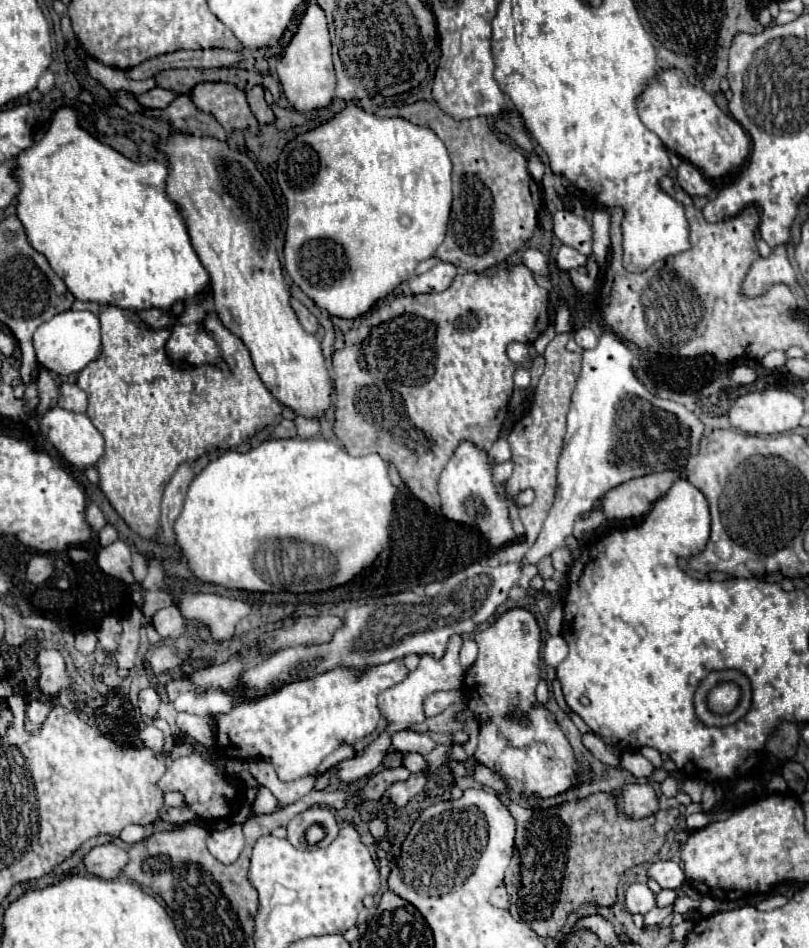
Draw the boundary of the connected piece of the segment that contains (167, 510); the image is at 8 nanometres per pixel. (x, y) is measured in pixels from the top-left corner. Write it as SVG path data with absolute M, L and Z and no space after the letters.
M185 461L183 465L179 465L179 469L175 471L175 475L171 477L171 481L165 487L163 503L161 503L161 525L163 525L163 541L169 543L169 545L175 545L173 523L183 509L185 491L187 491L193 477L195 477L193 463Z

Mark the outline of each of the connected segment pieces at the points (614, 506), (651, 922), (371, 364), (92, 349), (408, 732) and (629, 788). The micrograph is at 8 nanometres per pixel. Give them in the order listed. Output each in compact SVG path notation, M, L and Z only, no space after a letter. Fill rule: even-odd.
M663 471L631 479L607 491L603 501L603 513L609 519L641 517L649 511L649 505L663 497L677 479L679 471Z
M653 907L647 915L645 915L645 927L655 927L655 925L661 925L663 919L667 915L671 915L673 907L667 907L667 909L659 909L659 907Z
M511 265L511 267L497 267L491 275L477 275L477 273L463 273L457 275L451 283L449 289L441 291L441 293L431 293L431 295L395 295L395 297L387 297L385 301L379 301L373 305L373 309L365 315L359 317L359 323L349 329L345 333L345 347L341 351L333 353L333 371L337 365L337 401L335 401L335 435L341 439L343 447L347 449L349 455L369 455L369 453L379 453L387 465L395 465L397 473L401 475L401 481L409 487L409 491L423 501L429 509L437 511L439 509L439 495L437 495L437 479L445 467L445 463L449 461L449 457L453 455L455 447L459 445L459 441L463 439L471 439L473 443L477 443L479 447L483 447L485 451L491 449L491 445L495 443L503 419L507 415L507 405L509 399L513 395L513 373L515 373L515 363L511 363L511 359L507 357L505 349L509 343L513 341L523 341L523 343L533 343L541 331L545 331L549 325L549 291L541 289L535 279L533 273L525 267L525 265ZM363 357L365 359L365 369L367 369L367 381L363 383L363 393L355 393L355 371L359 371L359 365L355 365L355 359Z
M73 309L59 313L51 321L39 325L33 335L33 341L35 341L37 361L57 375L73 375L83 371L91 361L99 359L103 347L97 315L91 311L73 311Z
M401 729L393 733L391 745L401 753L421 753L421 755L427 755L437 747L437 743L431 737L417 733L413 729Z
M639 781L639 783L633 783L633 785L625 785L623 793L619 795L619 805L633 819L647 817L647 815L659 811L655 789L649 781Z

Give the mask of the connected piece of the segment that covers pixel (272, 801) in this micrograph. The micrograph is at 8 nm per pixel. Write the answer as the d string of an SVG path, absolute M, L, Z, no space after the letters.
M265 787L259 789L259 795L257 795L257 801L253 803L253 811L255 813L273 813L277 811L279 805L277 805L277 799L273 797L273 793Z

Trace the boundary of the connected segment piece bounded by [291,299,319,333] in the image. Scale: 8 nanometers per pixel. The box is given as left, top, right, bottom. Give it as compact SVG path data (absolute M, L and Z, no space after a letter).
M291 299L291 307L293 307L293 311L297 313L297 319L299 319L299 323L303 325L303 329L307 331L307 333L315 333L317 329L319 329L319 321L317 321L317 317L301 303L301 301L297 301L297 299Z

